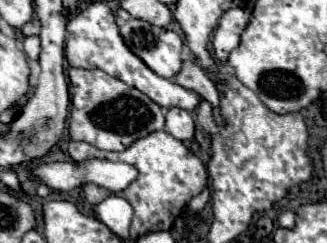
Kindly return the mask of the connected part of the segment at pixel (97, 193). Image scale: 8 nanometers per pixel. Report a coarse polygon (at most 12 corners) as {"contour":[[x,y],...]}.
{"contour":[[84,184],[90,204],[104,200],[110,192],[96,184]]}

